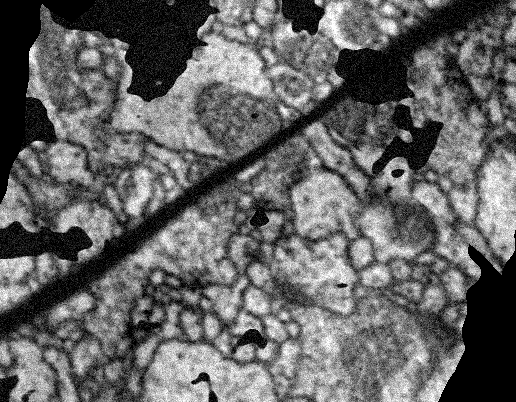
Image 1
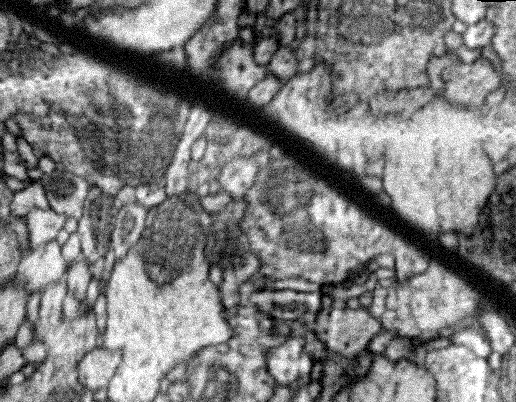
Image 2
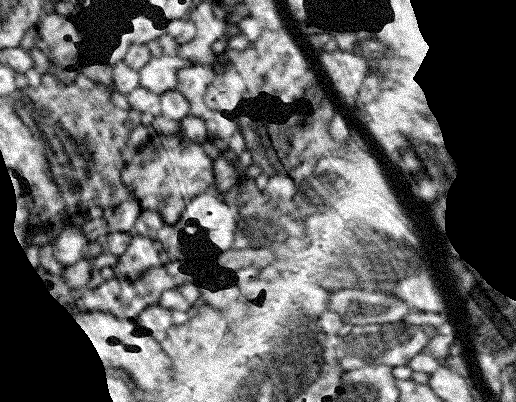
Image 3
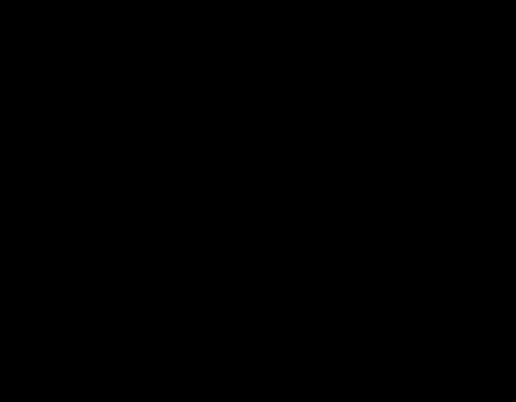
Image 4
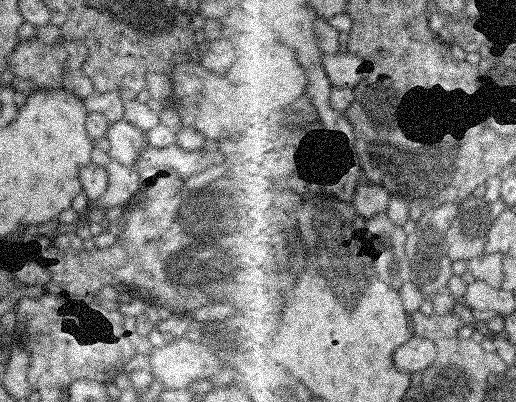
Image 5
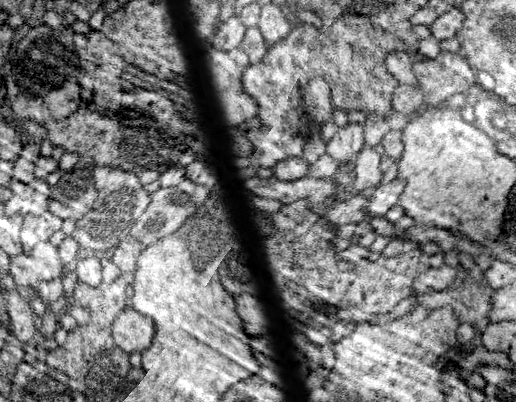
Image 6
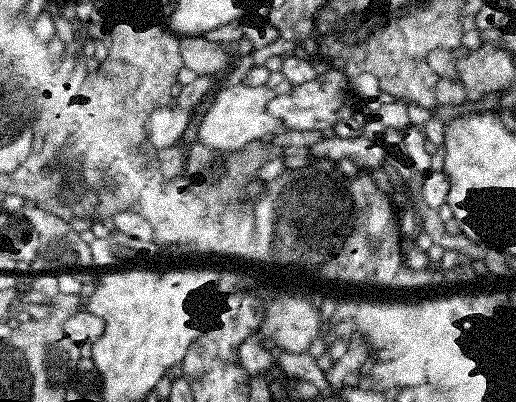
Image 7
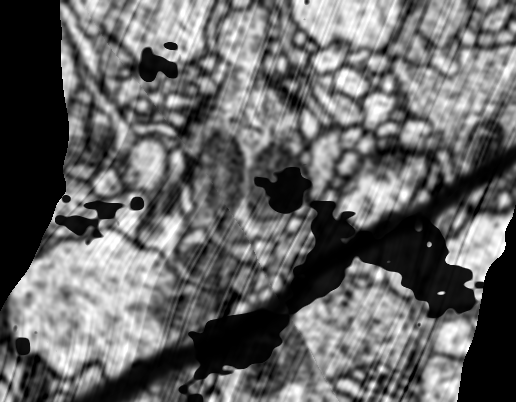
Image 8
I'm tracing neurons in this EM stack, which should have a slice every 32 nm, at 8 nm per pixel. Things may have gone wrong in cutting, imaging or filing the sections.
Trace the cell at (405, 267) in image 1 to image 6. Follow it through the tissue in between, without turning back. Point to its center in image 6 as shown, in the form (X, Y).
(249, 15)

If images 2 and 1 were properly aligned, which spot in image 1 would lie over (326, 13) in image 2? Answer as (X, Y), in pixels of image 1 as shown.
(397, 328)

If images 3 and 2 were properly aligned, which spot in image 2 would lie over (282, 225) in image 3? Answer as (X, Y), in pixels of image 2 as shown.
(219, 196)

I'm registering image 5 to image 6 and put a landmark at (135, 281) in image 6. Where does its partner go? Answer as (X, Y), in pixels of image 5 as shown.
(405, 319)

